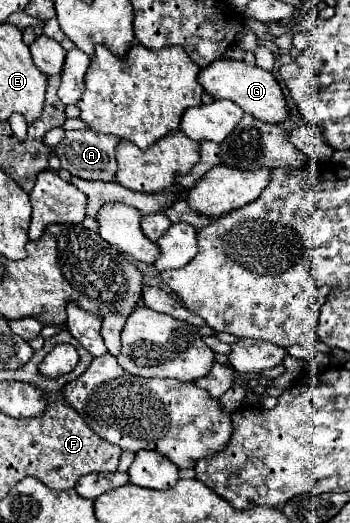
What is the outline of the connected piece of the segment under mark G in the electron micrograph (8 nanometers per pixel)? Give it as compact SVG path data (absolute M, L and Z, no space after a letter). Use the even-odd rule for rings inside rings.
M220 59L204 67L200 71L198 81L206 89L206 93L210 93L214 99L230 99L236 105L240 105L244 113L250 113L260 121L282 123L288 119L288 105L282 87L278 85L276 77L270 71L264 71L258 65L248 65L244 61L234 61L234 59Z

